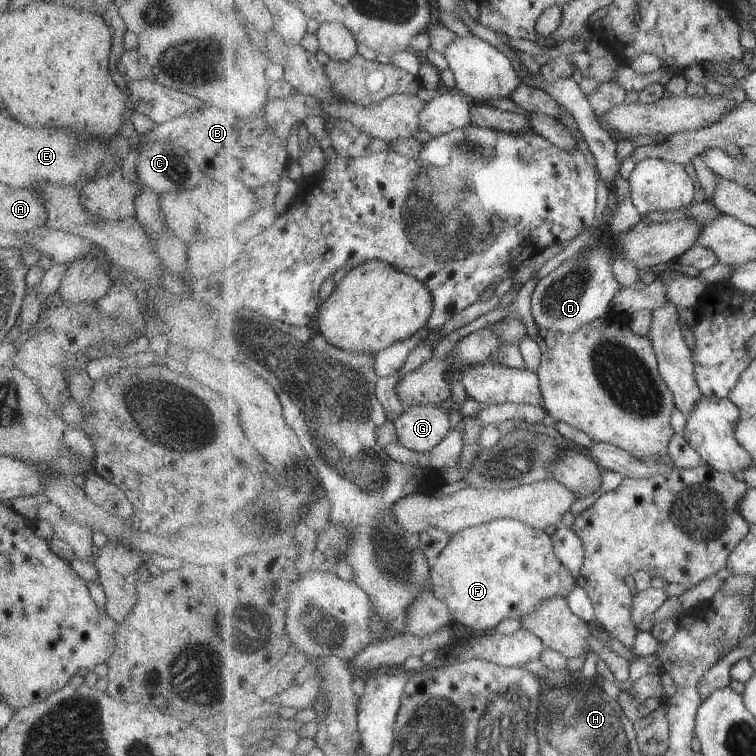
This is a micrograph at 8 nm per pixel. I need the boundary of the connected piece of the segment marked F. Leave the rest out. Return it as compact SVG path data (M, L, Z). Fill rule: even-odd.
M515 519L496 520L460 530L434 561L431 574L435 594L439 600L447 603L455 623L463 624L477 633L495 630L506 618L521 620L551 596L569 598L573 588L578 585L573 570L565 566L555 552L553 538L547 532Z

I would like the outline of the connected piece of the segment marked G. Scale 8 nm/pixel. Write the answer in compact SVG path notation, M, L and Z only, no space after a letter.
M417 404L404 410L395 420L397 443L417 452L430 452L449 432L449 411L441 406Z

